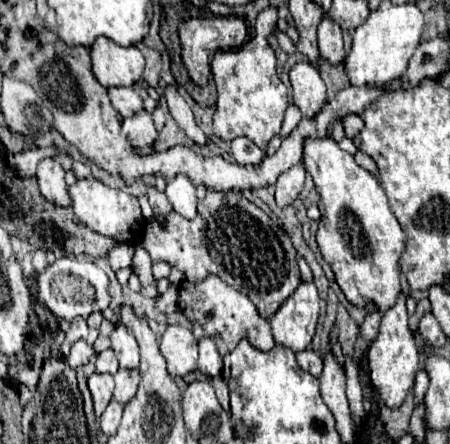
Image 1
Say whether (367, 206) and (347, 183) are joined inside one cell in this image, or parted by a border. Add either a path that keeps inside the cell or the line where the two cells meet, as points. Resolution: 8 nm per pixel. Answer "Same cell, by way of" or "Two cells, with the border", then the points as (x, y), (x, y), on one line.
Same cell, by way of (354, 195)

